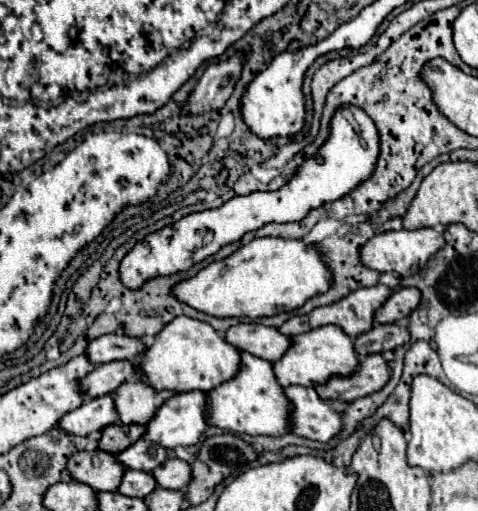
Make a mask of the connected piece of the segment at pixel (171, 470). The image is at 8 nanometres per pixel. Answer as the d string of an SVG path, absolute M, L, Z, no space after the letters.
M168 459L160 469L154 469L152 475L164 489L184 489L192 479L192 467L182 459Z

